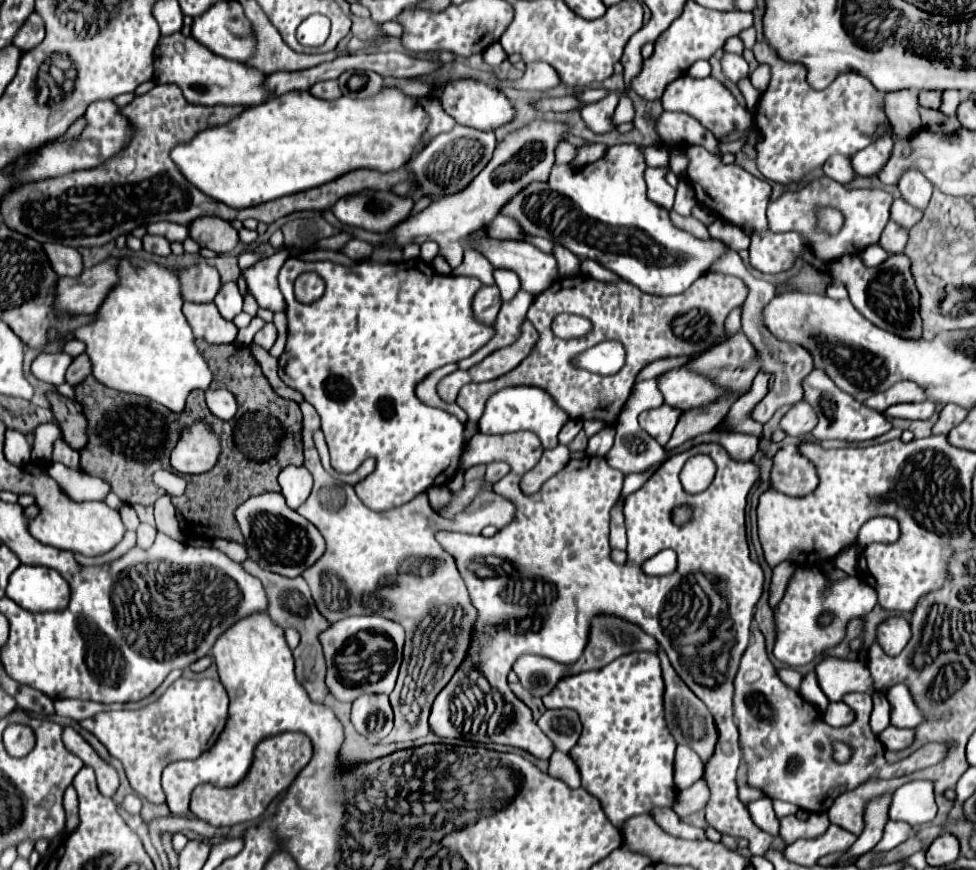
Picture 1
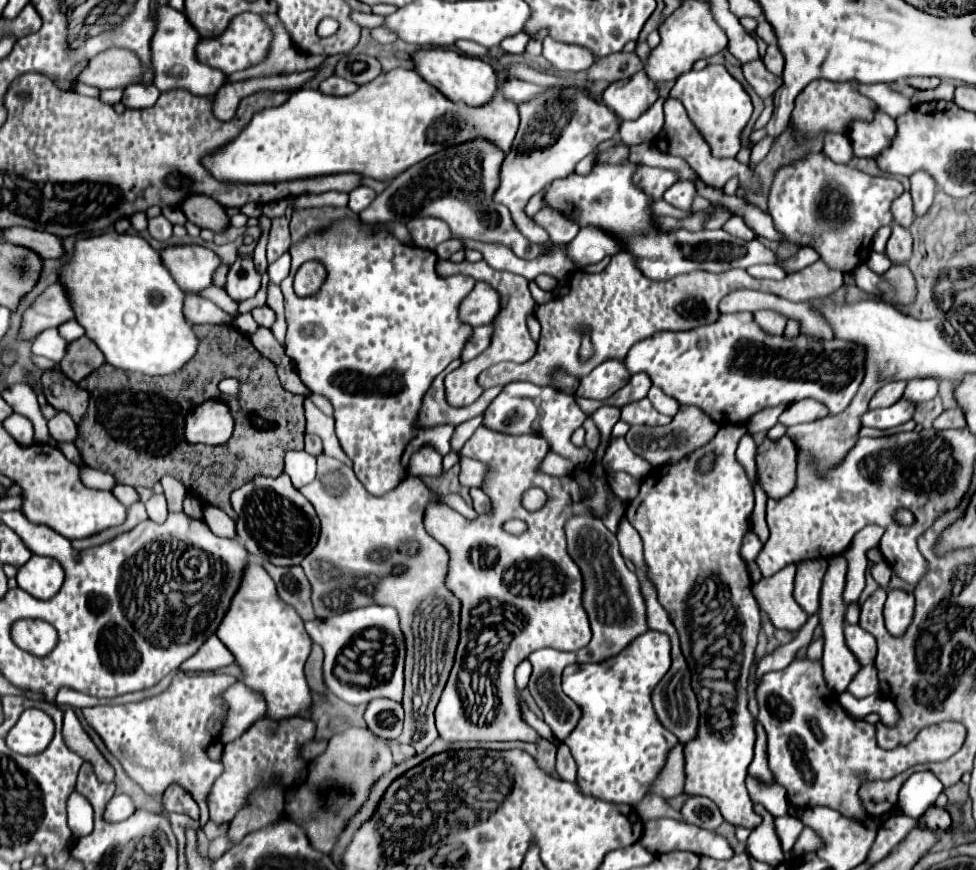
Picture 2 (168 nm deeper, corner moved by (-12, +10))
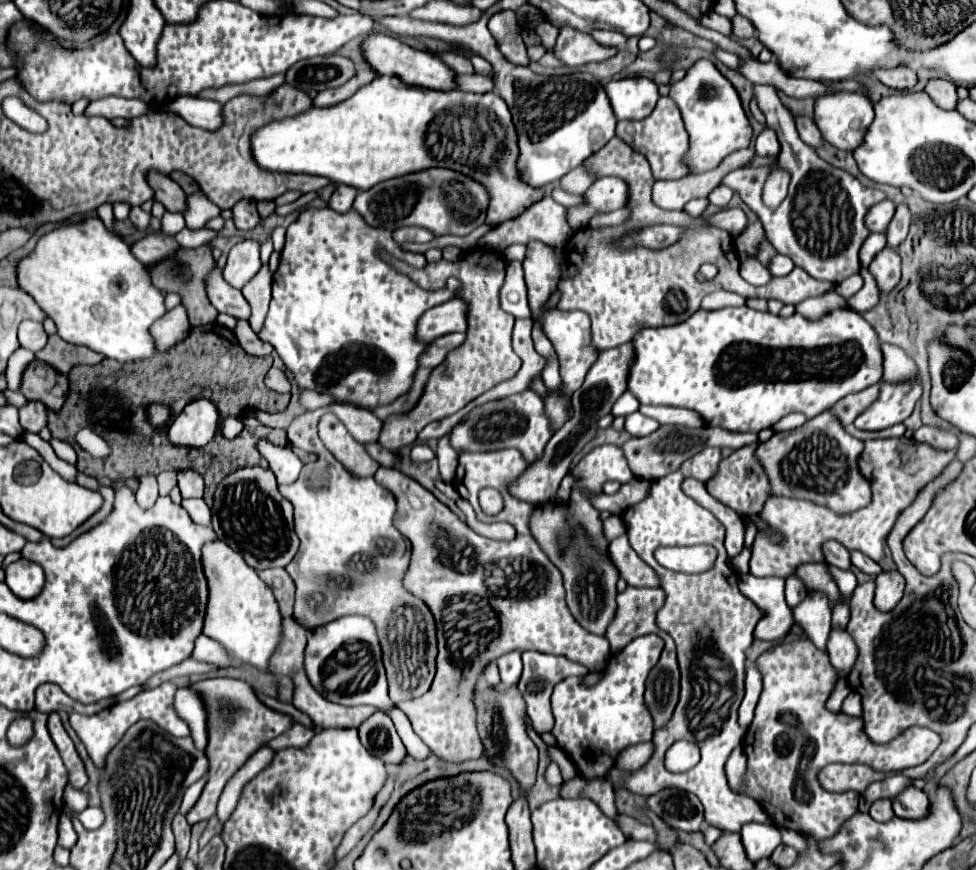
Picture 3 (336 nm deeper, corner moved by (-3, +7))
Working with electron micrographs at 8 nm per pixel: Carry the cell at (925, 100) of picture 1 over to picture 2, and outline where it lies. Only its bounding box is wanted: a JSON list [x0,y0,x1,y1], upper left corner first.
[906,77,940,89]

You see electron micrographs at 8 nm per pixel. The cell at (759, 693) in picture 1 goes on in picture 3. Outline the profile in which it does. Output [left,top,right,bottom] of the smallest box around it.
[743,638,941,840]

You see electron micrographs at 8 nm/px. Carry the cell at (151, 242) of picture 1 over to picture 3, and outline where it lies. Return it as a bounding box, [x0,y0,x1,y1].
[129,208,151,232]

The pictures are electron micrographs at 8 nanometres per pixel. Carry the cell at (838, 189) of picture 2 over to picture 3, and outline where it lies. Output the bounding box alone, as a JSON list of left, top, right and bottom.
[721,84,885,284]

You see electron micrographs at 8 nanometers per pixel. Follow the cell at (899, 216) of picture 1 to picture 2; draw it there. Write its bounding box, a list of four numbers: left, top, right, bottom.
[892,193,914,227]

